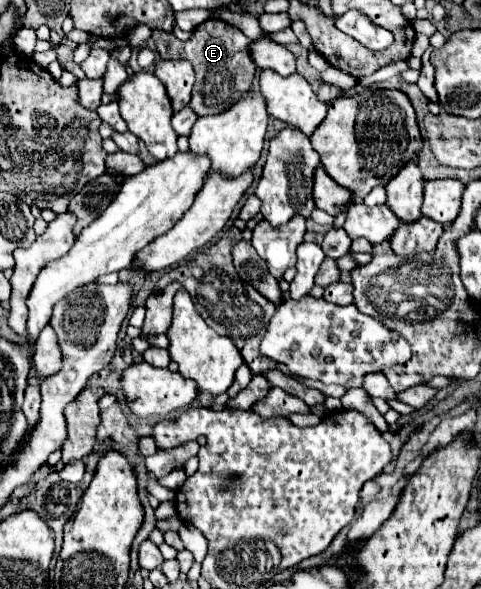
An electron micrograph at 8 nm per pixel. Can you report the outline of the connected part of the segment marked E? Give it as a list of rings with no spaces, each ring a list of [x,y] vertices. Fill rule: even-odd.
[[[209,18],[203,24],[199,24],[193,30],[193,36],[185,42],[177,40],[173,34],[163,30],[153,30],[151,40],[155,42],[161,58],[187,58],[193,64],[197,80],[193,86],[193,98],[189,106],[197,116],[225,112],[233,106],[233,102],[237,102],[241,96],[245,96],[251,90],[255,78],[255,62],[247,52],[251,40],[239,28],[217,18]],[[201,92],[203,96],[197,96]]]

